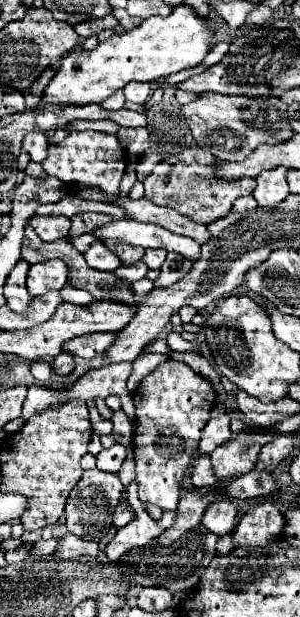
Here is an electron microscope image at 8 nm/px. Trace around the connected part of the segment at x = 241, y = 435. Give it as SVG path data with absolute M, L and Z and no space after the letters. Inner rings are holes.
M251 429L233 433L233 439L225 441L209 455L217 479L225 479L225 475L249 473L259 457L261 447L272 438L267 433L255 433Z

